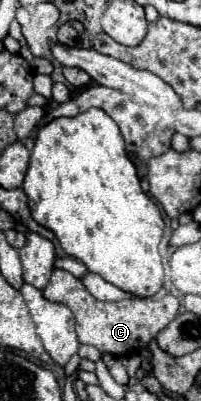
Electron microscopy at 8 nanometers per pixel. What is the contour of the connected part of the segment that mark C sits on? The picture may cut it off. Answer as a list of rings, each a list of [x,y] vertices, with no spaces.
[[[53,270],[47,288],[43,290],[45,298],[65,304],[75,314],[75,330],[81,344],[91,344],[103,354],[131,354],[139,352],[141,346],[149,344],[157,332],[161,332],[179,312],[179,300],[161,288],[151,298],[125,298],[117,302],[103,302],[93,298],[83,282],[65,270]]]

